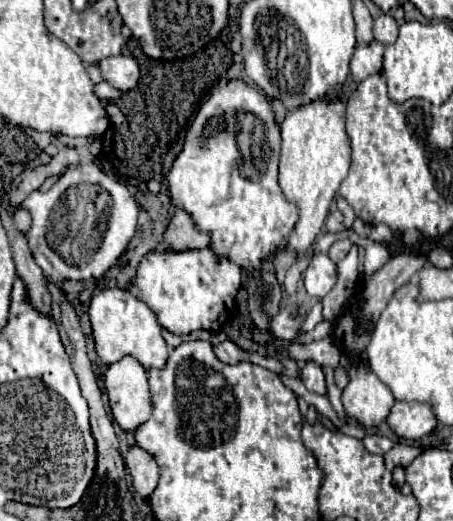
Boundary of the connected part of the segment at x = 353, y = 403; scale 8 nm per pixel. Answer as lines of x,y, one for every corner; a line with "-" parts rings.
354,364
350,368
350,382
342,390
342,404
346,414
358,420
360,426
374,428
386,420
394,396
366,364

